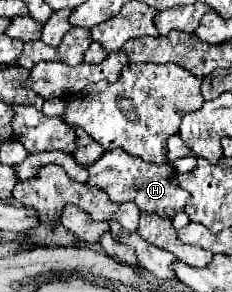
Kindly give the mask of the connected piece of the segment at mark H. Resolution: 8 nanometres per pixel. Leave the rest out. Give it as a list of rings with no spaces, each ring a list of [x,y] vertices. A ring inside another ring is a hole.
[[[111,149],[111,151],[105,151],[93,165],[89,165],[87,171],[89,171],[87,183],[97,185],[99,189],[105,189],[105,193],[109,193],[109,199],[113,203],[131,201],[141,211],[157,213],[159,217],[167,217],[167,219],[183,211],[185,205],[189,203],[189,193],[179,187],[177,173],[169,163],[153,165],[153,163],[145,163],[143,159],[131,157],[123,149]]]

